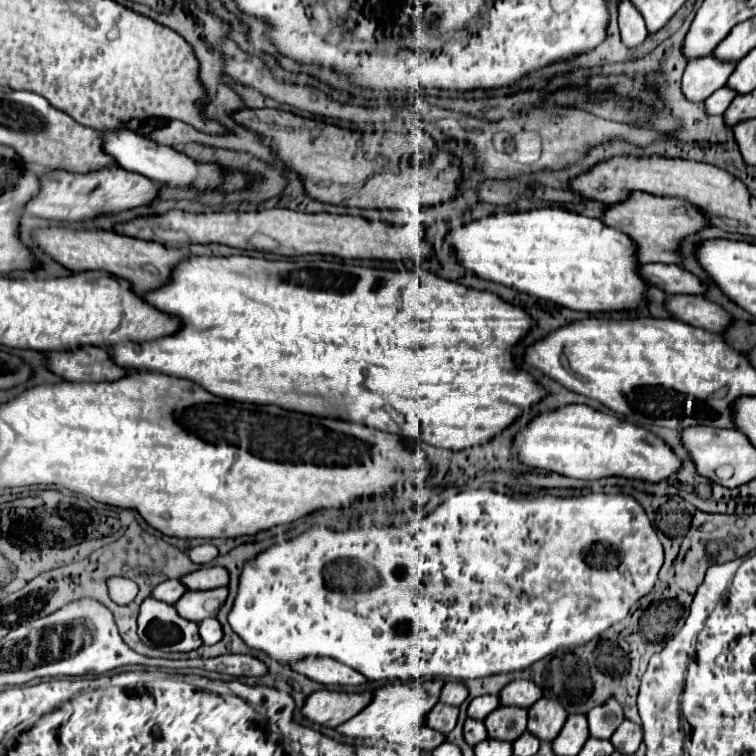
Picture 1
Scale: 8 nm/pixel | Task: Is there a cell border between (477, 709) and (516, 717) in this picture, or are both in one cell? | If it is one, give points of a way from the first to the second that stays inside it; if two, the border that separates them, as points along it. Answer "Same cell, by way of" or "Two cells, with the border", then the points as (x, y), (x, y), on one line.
Two cells, with the border (484, 721), (484, 718), (486, 718), (486, 716), (488, 716), (490, 712), (493, 712), (494, 710), (496, 710), (496, 708), (499, 708), (501, 705)

